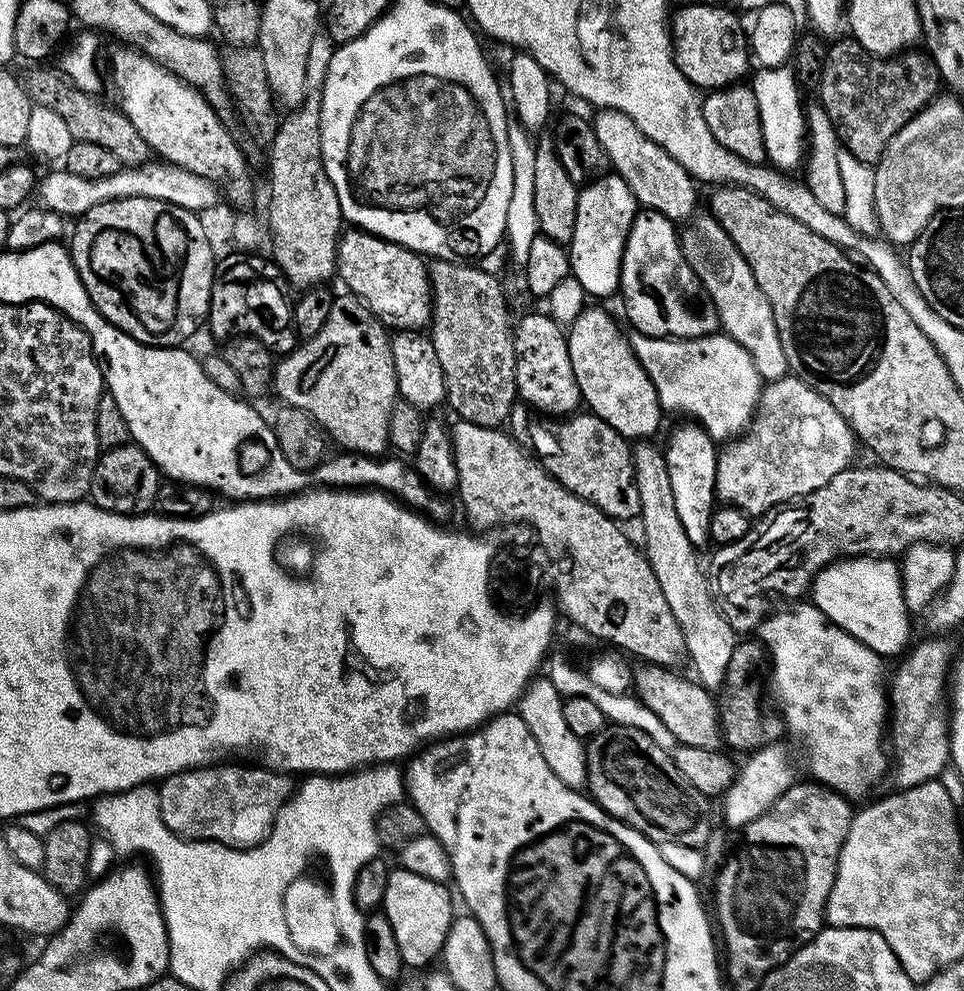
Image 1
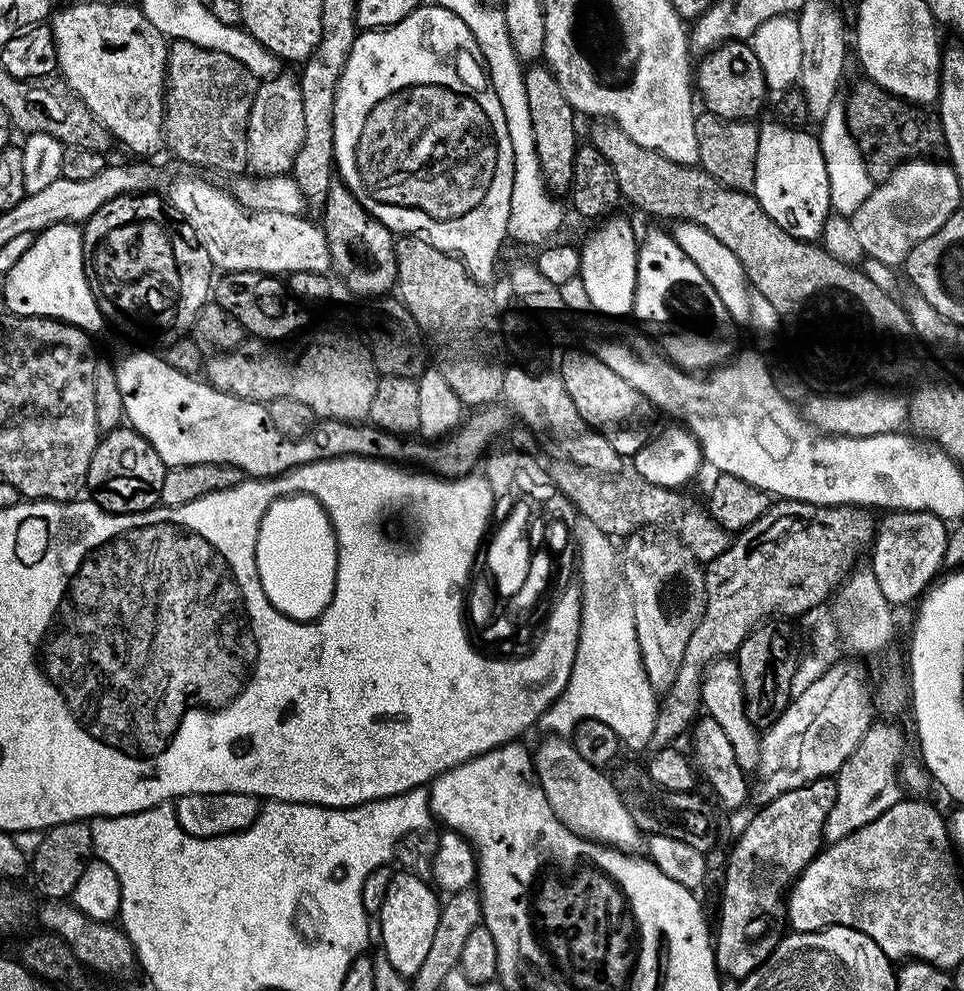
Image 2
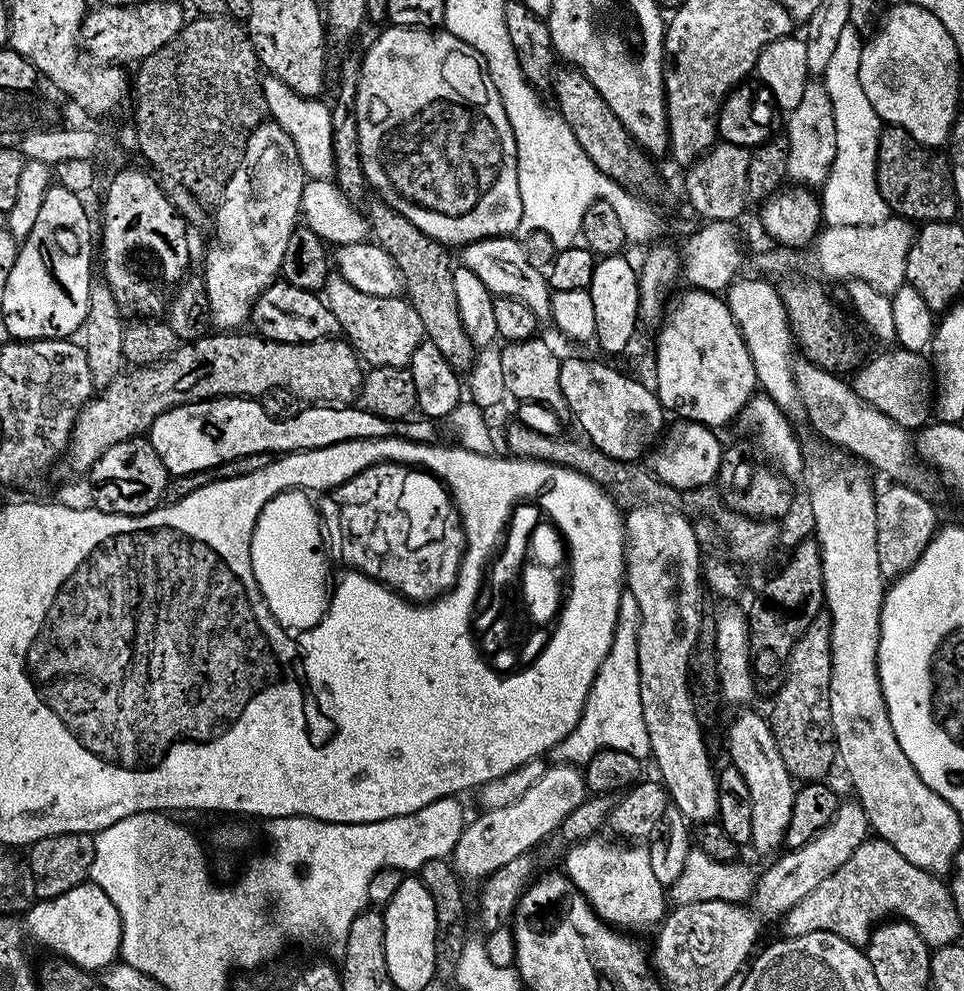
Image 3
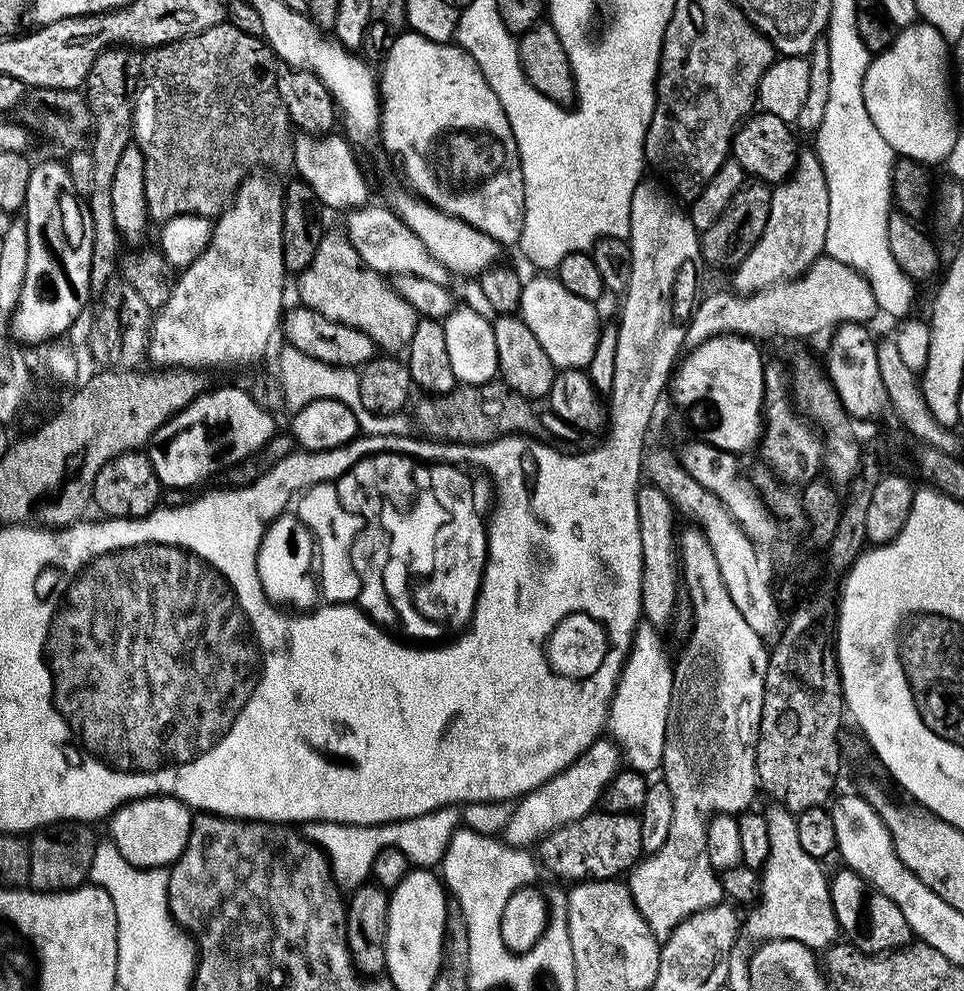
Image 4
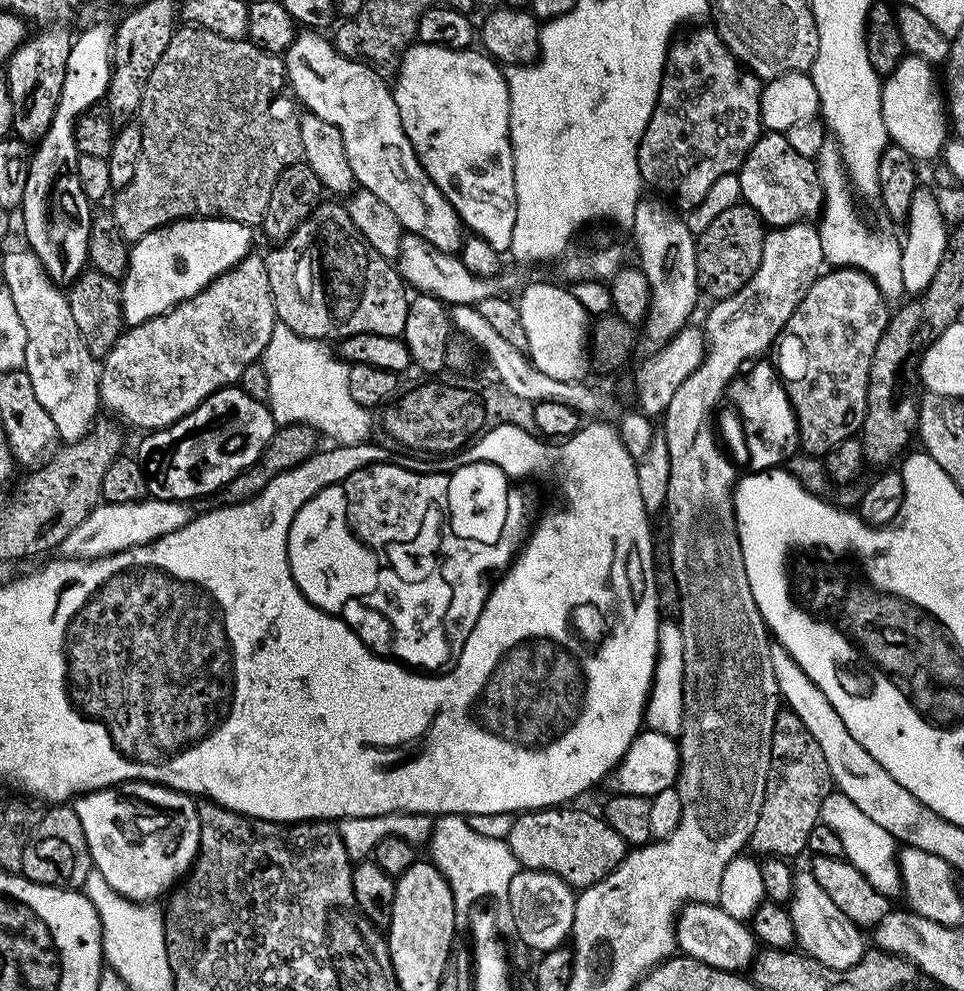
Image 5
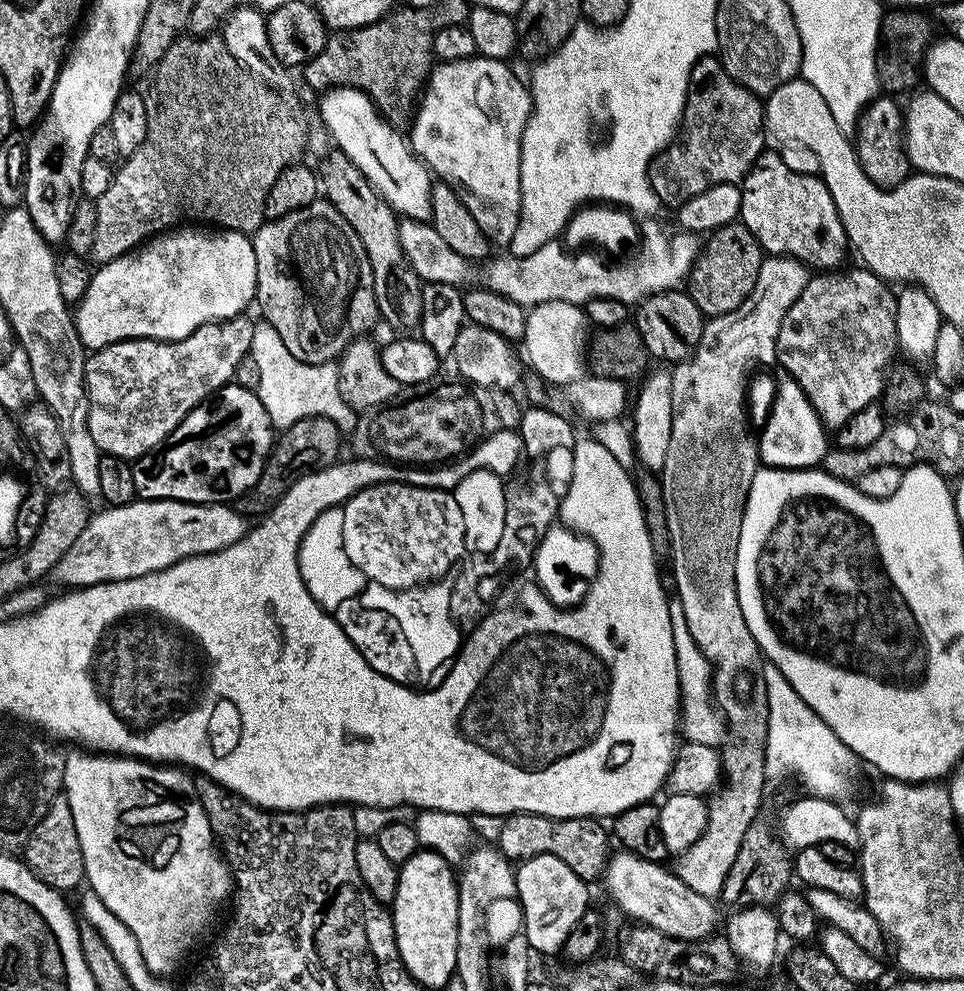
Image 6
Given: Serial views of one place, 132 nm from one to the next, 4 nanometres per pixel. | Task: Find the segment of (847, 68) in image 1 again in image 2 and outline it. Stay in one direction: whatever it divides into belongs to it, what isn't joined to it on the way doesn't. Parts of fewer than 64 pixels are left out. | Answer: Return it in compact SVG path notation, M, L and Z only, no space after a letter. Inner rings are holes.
M860 78L853 86L852 93L842 109L842 115L848 123L848 133L864 155L864 165L873 185L890 178L892 171L905 160L927 157L944 143L944 131L933 113L931 116L923 107L887 92L867 78Z

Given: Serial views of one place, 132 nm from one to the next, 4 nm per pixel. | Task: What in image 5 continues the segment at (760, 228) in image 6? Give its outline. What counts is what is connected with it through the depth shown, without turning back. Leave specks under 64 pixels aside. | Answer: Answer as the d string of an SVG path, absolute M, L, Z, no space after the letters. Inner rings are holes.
M765 131L760 135L750 154L746 154L738 175L743 203L752 207L769 229L812 222L821 215L824 187L817 161L795 153L785 133Z

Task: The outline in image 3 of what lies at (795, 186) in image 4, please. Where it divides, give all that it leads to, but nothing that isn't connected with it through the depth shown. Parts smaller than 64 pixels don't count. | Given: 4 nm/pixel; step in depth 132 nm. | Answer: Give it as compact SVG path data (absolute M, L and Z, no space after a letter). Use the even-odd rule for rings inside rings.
M809 79L806 90L802 90L802 98L798 106L787 113L788 129L786 135L789 142L789 164L787 179L797 180L800 186L823 186L834 162L834 154L838 146L838 134L834 130L834 106L830 102L830 94L819 79Z

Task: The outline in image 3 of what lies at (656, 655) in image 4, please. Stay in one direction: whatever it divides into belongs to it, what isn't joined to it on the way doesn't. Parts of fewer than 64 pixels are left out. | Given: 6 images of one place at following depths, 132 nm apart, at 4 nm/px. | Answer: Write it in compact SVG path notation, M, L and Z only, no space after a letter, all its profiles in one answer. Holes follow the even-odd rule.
M625 591L620 597L616 629L610 650L590 686L590 694L584 703L584 713L578 726L555 744L550 756L556 764L583 766L594 754L604 748L626 750L626 754L647 757L652 751L650 738L646 734L646 722L642 718L642 694L638 678L638 630L640 611L632 592Z

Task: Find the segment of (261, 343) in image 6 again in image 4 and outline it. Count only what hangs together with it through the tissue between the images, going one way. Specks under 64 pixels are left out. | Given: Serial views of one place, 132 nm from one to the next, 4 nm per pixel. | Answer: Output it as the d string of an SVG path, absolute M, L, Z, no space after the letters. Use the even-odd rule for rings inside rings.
M281 347L280 369L278 375L284 387L284 402L289 409L305 408L315 400L337 400L342 406L350 406L354 418L358 422L360 432L369 436L407 436L413 431L414 420L404 412L395 412L393 416L374 414L374 410L366 410L362 398L358 398L359 371L355 368L337 368L334 364L323 364L297 348Z

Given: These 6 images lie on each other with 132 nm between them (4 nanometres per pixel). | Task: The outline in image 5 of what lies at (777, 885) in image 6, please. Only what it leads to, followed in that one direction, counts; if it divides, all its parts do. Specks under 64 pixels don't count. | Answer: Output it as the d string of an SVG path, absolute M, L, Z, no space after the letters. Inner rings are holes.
M781 710L776 714L774 722L774 734L770 742L770 770L766 782L766 794L762 802L762 814L758 814L758 826L754 826L754 834L750 841L750 848L753 853L761 852L759 855L764 858L793 858L801 851L807 849L810 830L820 823L820 811L822 802L834 791L830 766L826 766L826 758L810 738L810 730L802 726L802 722L790 710Z

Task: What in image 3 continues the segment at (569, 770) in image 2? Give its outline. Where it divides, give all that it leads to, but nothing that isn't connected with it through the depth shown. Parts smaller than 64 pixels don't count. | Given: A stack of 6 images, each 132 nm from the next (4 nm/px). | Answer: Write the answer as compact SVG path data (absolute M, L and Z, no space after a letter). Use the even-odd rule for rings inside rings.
M591 838L589 840L583 840L580 843L573 843L571 847L567 849L569 852L568 857L564 860L564 868L568 871L568 873L566 873L567 879L574 885L575 891L579 892L580 895L588 901L589 906L596 911L597 916L609 926L615 926L620 930L628 930L624 928L648 928L651 924L653 924L653 926L659 925L666 915L666 907L664 908L666 888L665 885L658 882L658 878L654 878L654 870L650 866L650 854L648 853L648 848L644 846L628 846L632 848L623 848L620 844L603 844L603 842L598 839L600 838Z

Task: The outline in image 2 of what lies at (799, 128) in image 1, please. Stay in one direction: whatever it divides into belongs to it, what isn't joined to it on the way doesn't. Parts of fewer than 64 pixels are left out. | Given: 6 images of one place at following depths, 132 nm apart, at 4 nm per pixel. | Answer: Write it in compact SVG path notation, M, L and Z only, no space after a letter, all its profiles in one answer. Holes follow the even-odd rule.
M774 118L759 125L752 195L763 212L784 232L799 240L814 242L823 235L826 218L832 212L832 199L819 137L809 132L792 128Z

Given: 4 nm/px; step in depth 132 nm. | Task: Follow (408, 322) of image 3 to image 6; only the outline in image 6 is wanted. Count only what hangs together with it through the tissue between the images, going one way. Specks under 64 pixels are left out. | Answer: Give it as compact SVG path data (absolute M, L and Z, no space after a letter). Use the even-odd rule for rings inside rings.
M317 198L302 210L294 210L277 220L268 220L260 225L257 232L251 233L250 239L254 246L254 262L256 263L255 303L260 304L260 312L264 315L261 316L263 323L274 326L274 330L278 330L278 338L282 338L282 346L286 346L286 350L290 350L290 354L294 354L294 358L298 358L298 362L331 364L348 349L349 344L353 344L355 340L371 333L368 331L378 324L380 311L374 298L374 278L370 270L370 258L366 258L366 246L362 246L362 238L358 238L358 234L354 234L354 226L350 226L350 222L346 222L346 218L342 218L342 214L338 214L336 207L329 204L327 200Z

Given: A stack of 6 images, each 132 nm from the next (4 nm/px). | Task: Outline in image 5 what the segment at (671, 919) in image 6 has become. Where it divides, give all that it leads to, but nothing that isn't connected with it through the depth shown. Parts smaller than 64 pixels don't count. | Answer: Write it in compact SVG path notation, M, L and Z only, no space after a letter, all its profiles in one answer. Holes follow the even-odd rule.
M686 904L680 909L676 918L676 946L685 956L735 973L747 969L758 951L758 941L752 935L751 927L730 918L730 914L716 904Z

